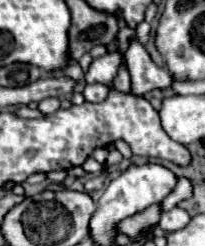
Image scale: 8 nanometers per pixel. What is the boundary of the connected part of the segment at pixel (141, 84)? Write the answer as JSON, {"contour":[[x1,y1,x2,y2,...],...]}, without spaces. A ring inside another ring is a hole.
{"contour":[[135,38,125,54,125,62,131,72,131,94,135,96,145,96,157,88,169,88,173,82,167,68,159,68]]}

